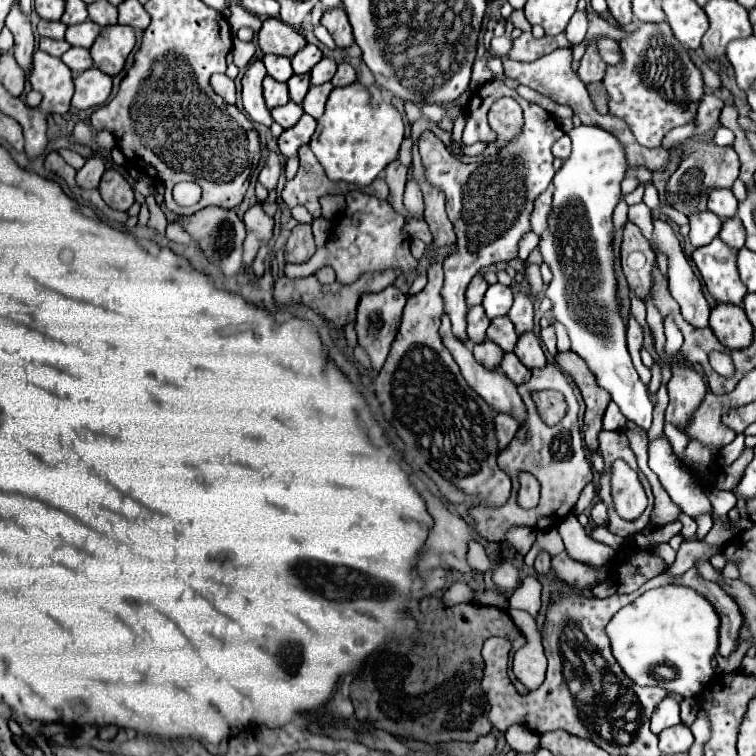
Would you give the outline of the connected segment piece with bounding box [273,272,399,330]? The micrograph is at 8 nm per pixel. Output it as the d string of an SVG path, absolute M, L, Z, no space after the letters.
M381 272L381 274L369 274L369 276L361 276L361 280L357 280L355 284L351 286L343 286L343 284L321 284L315 276L309 276L309 278L301 278L301 280L289 280L289 278L279 278L275 282L275 302L281 306L281 304L287 304L287 302L301 302L309 308L313 308L319 316L323 316L327 322L331 322L335 326L335 330L343 330L349 322L355 320L355 310L357 310L357 304L359 304L359 298L367 292L381 292L383 288L387 288L389 284L395 282L395 278L399 276L399 272Z

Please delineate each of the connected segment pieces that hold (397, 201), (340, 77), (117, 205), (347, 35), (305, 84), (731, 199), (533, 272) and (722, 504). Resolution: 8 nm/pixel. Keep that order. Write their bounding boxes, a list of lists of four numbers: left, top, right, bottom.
[[385,160,407,214],[331,62,355,86],[99,170,135,212],[321,8,353,48],[287,74,309,104],[709,190,737,218],[525,265,544,297],[705,488,737,516]]

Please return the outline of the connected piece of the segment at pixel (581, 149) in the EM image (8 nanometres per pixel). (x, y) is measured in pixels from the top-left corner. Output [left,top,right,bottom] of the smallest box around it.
[537,124,653,430]

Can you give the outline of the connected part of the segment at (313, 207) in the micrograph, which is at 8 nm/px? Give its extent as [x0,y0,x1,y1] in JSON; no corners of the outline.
[281,146,349,218]

